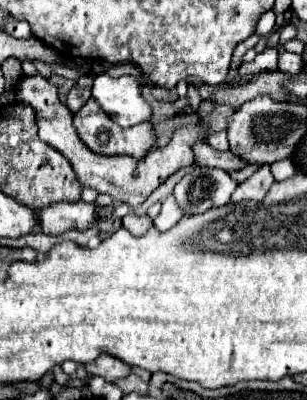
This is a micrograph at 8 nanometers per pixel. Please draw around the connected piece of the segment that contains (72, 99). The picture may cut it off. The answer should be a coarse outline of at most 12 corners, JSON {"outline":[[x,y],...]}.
{"outline":[[90,76],[80,78],[70,90],[66,106],[72,114],[90,98]]}

